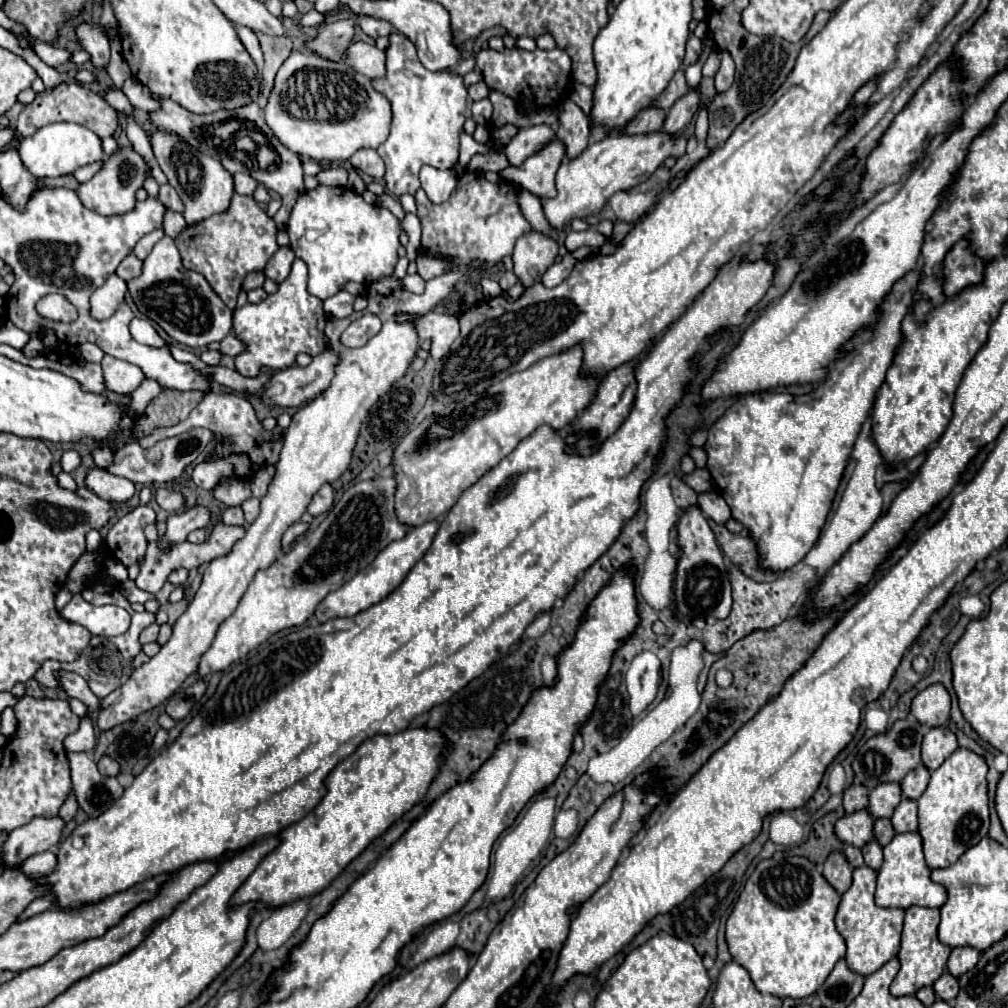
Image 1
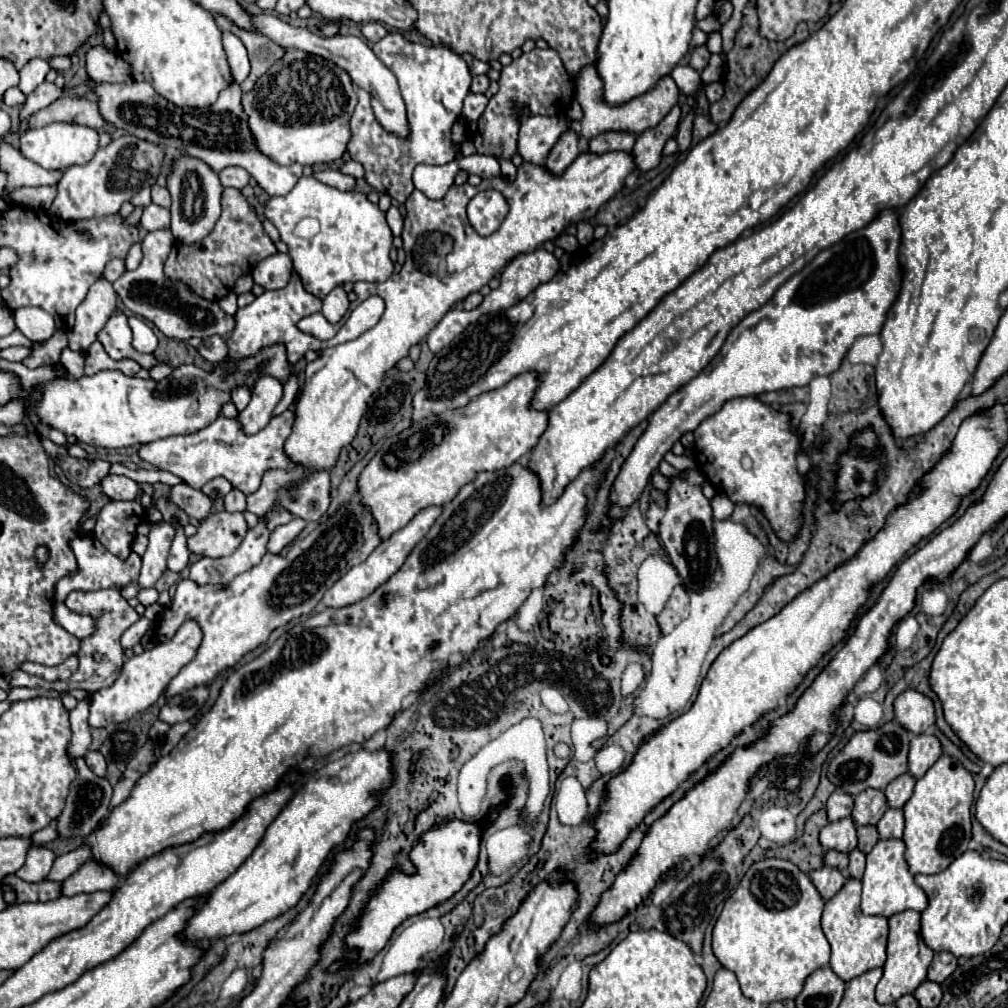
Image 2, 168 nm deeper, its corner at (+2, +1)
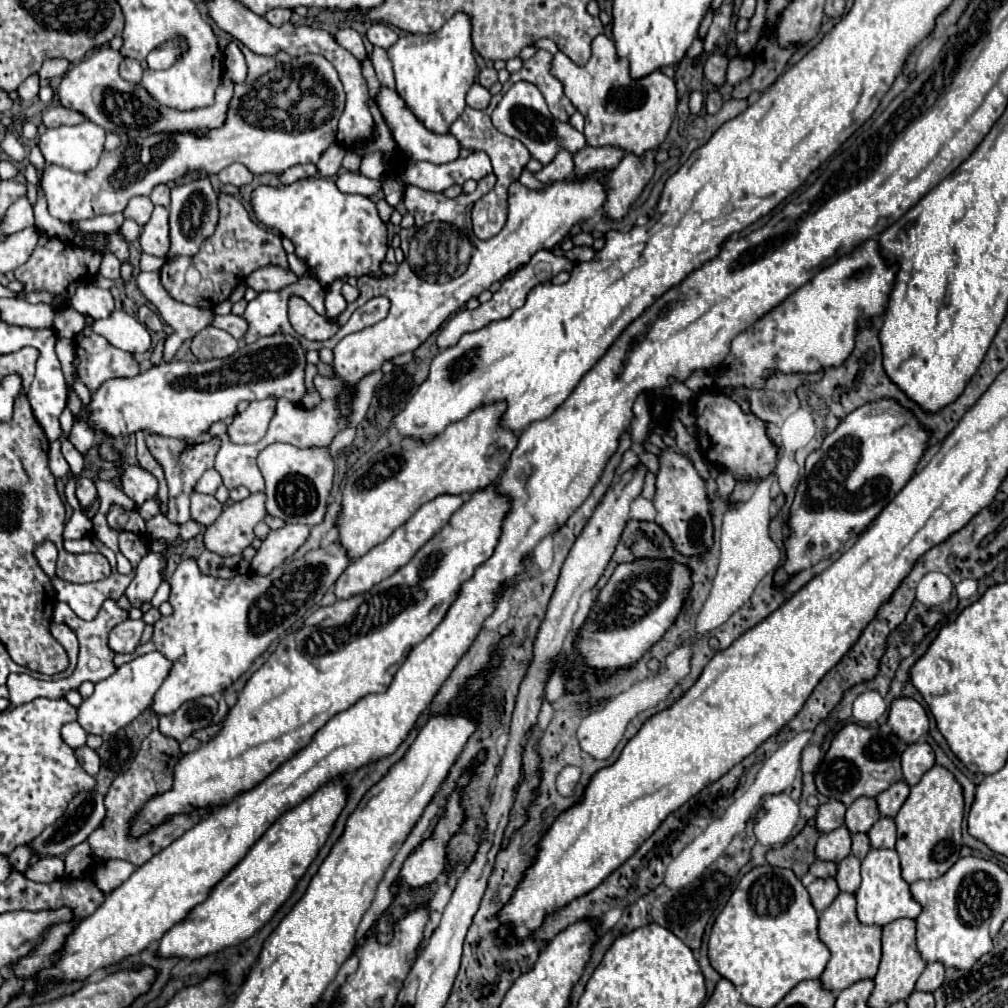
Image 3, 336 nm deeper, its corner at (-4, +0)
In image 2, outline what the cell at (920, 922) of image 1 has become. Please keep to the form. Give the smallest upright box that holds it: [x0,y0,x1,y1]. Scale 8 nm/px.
[876,911,934,1005]

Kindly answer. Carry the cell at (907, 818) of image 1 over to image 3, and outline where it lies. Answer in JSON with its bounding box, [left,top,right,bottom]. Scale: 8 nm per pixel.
[868,816,896,848]

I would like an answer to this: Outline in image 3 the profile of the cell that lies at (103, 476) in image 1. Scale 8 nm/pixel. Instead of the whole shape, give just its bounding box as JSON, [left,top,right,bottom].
[120,466,158,506]

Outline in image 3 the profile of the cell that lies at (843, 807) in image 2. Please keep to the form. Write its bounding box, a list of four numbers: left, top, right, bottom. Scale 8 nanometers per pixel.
[816,800,846,832]

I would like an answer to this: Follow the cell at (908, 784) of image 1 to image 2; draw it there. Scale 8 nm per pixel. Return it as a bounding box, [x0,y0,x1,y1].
[884,773,916,809]

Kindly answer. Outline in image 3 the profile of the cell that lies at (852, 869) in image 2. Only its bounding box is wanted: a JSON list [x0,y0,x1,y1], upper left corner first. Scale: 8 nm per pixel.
[836,854,862,892]

